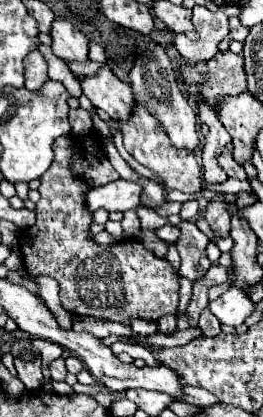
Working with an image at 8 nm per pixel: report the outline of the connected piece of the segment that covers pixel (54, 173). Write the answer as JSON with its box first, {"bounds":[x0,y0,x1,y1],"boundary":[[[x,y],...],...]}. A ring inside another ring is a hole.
{"bounds":[19,137,179,325],"boundary":[[[59,137],[59,139],[55,141],[55,161],[53,161],[51,169],[41,177],[41,187],[39,187],[41,199],[39,199],[37,209],[35,209],[35,213],[37,213],[37,223],[35,223],[33,227],[27,227],[27,229],[21,231],[21,247],[19,247],[19,249],[21,249],[21,257],[23,257],[25,267],[27,267],[31,273],[45,273],[45,275],[51,275],[51,277],[55,277],[55,279],[59,281],[59,285],[61,285],[61,303],[63,303],[63,307],[65,307],[69,313],[77,313],[77,315],[83,315],[83,317],[105,319],[105,321],[119,321],[119,323],[123,323],[123,325],[129,325],[129,319],[133,319],[133,317],[147,319],[147,321],[157,321],[157,319],[163,317],[163,315],[169,315],[169,313],[175,315],[175,311],[177,311],[177,299],[179,299],[179,297],[177,297],[177,291],[179,291],[179,275],[177,275],[177,271],[173,271],[173,265],[171,265],[167,259],[155,257],[155,255],[153,255],[151,251],[147,251],[147,249],[143,247],[143,243],[137,241],[137,239],[125,239],[125,241],[119,241],[119,243],[115,243],[115,245],[97,245],[97,243],[93,241],[93,237],[91,237],[91,233],[89,233],[93,215],[91,215],[91,211],[87,211],[87,201],[85,201],[85,195],[91,191],[93,185],[91,185],[89,181],[83,181],[81,177],[77,177],[77,175],[71,171],[75,151],[77,151],[77,141],[75,141],[75,139],[71,139],[71,137]]]}

